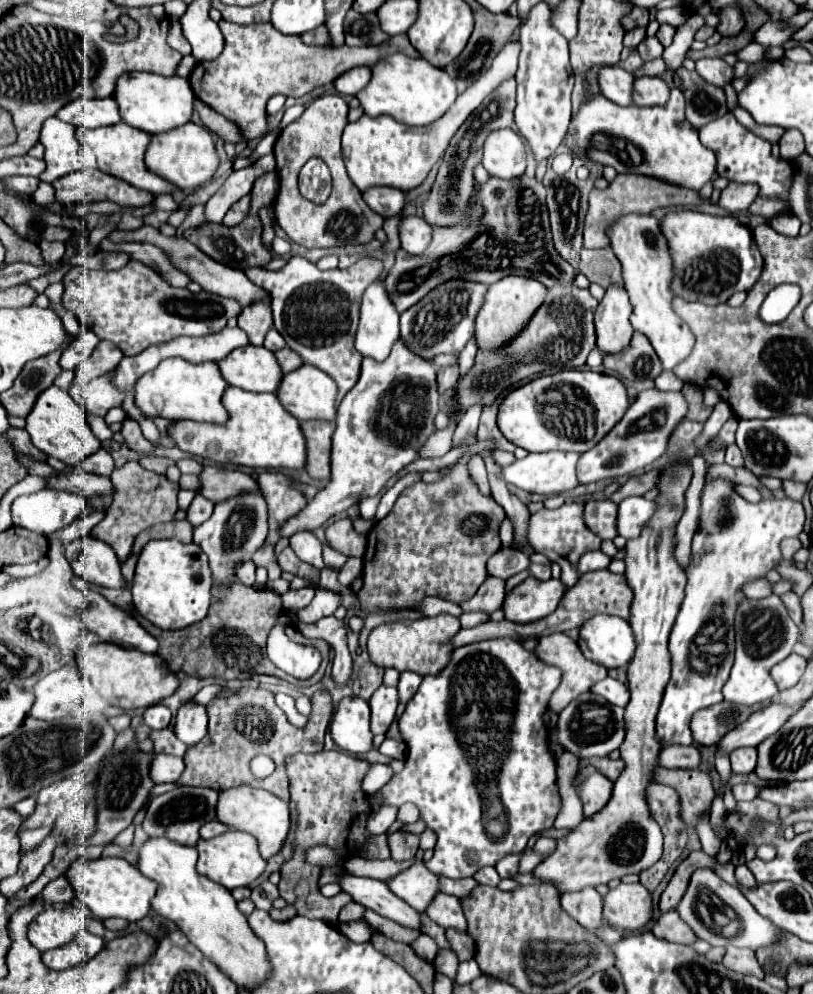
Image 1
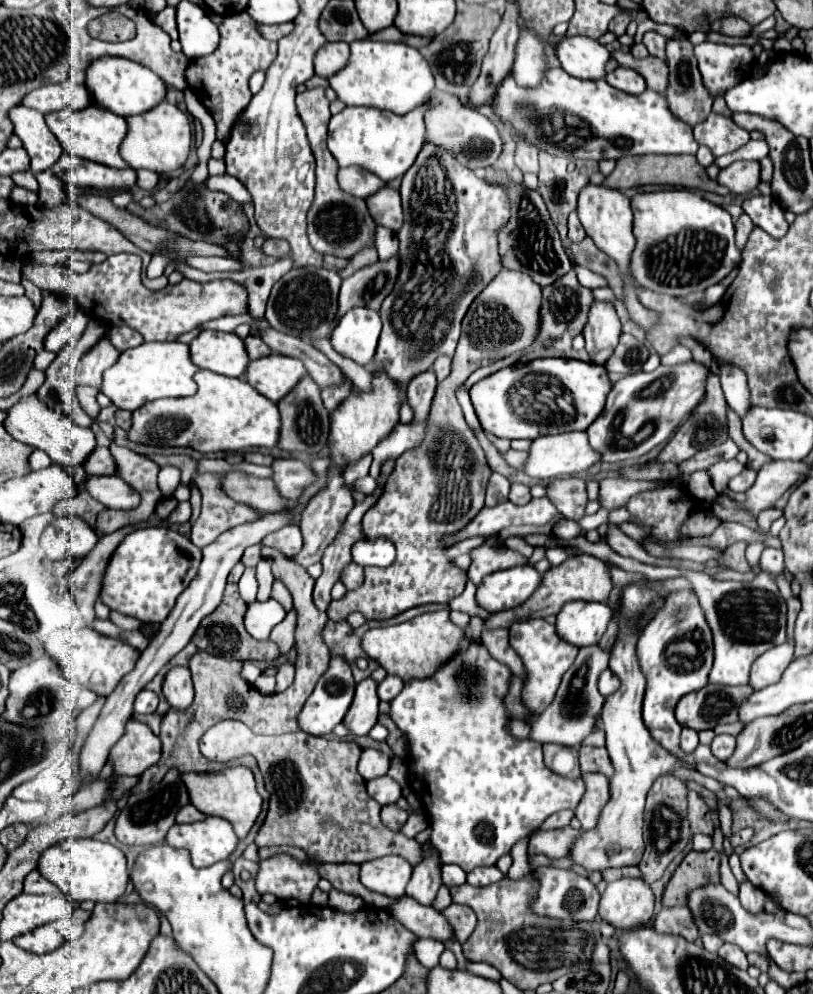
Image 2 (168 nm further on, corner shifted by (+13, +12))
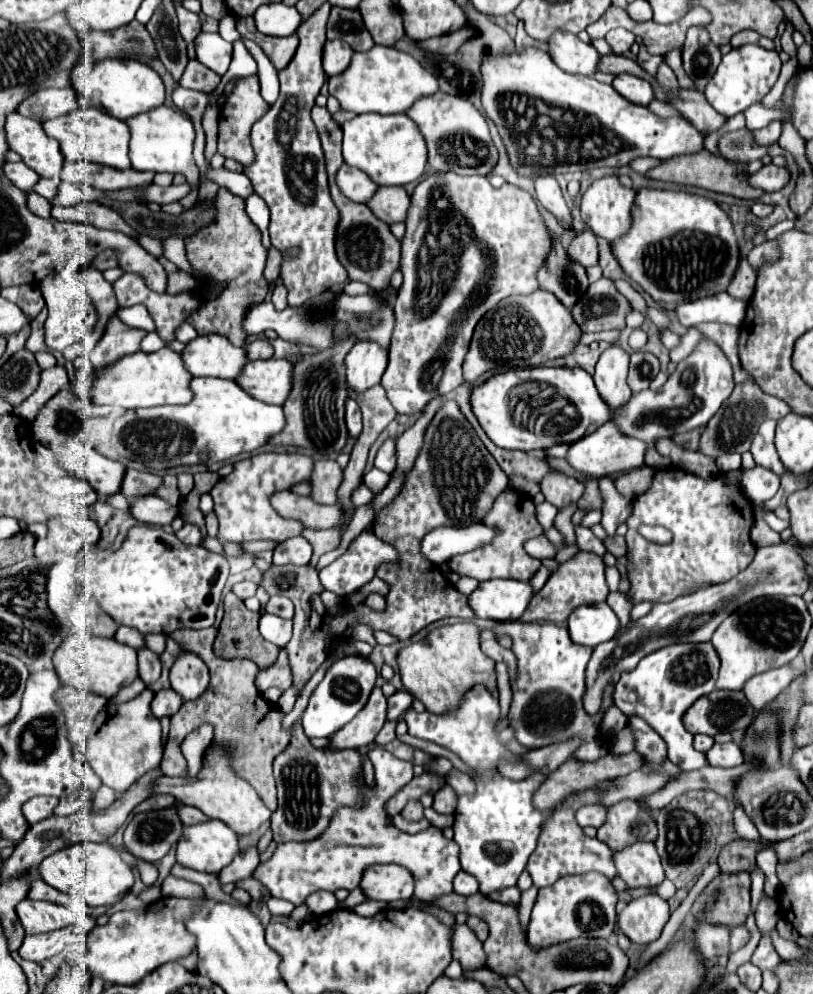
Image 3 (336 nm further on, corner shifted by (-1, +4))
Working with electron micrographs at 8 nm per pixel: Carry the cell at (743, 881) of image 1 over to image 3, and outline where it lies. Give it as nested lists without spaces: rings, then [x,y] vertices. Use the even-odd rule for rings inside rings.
[[[762,936],[762,938],[760,938],[760,944],[758,944],[756,952],[752,954],[750,962],[752,962],[756,968],[760,968],[760,970],[772,970],[774,966],[778,966],[780,956],[776,954],[776,950],[774,950],[774,946],[772,946],[772,942],[770,942],[768,936]]]

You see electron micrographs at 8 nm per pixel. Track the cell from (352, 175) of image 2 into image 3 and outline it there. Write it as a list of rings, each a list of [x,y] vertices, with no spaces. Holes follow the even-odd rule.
[[[342,164],[340,170],[336,172],[336,184],[338,184],[340,192],[354,202],[366,202],[378,188],[370,180],[368,174],[364,174],[362,170],[356,170],[348,164]]]

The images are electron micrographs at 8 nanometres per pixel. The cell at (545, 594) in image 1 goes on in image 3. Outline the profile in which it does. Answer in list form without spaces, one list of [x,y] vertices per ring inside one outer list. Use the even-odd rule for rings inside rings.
[[[488,580],[468,594],[468,604],[476,618],[490,618],[498,622],[518,620],[532,600],[528,582],[518,580]]]

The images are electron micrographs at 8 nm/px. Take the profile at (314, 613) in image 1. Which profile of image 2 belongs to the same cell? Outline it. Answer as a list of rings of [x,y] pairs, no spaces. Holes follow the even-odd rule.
[[[290,610],[284,618],[284,622],[280,622],[274,630],[272,630],[272,640],[280,646],[282,654],[286,654],[292,646],[294,646],[294,630],[296,630],[296,620],[298,620],[298,614],[296,610]]]

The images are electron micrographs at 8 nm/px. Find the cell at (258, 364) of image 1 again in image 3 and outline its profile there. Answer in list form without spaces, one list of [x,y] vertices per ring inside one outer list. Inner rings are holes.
[[[204,334],[182,350],[184,366],[192,376],[216,376],[234,380],[246,364],[246,350],[236,348],[220,334]]]

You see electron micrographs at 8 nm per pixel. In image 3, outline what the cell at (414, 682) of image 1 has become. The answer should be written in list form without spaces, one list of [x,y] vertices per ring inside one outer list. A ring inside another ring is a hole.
[[[400,690],[388,698],[388,720],[396,720],[400,714],[404,714],[412,704],[412,694],[406,690]]]

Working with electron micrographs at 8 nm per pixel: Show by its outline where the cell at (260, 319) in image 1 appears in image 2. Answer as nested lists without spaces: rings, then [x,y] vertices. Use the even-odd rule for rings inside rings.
[[[280,258],[274,264],[252,268],[252,270],[242,270],[242,272],[200,272],[196,268],[184,268],[178,266],[176,270],[182,272],[190,280],[198,280],[200,283],[206,283],[215,279],[232,279],[240,286],[246,286],[248,292],[248,314],[254,320],[264,318],[264,308],[266,300],[270,296],[270,290],[278,278],[282,278],[288,270],[294,268],[292,258]]]

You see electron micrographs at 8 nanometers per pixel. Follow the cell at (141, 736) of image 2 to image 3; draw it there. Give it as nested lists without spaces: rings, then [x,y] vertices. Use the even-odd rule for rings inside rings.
[[[146,688],[140,696],[122,702],[122,704],[106,704],[106,720],[98,728],[96,734],[88,738],[86,744],[86,758],[92,764],[94,772],[100,776],[102,784],[108,788],[114,788],[118,794],[128,790],[140,776],[144,776],[148,770],[160,766],[162,762],[162,732],[158,718],[150,712],[150,702],[154,698],[154,692]]]

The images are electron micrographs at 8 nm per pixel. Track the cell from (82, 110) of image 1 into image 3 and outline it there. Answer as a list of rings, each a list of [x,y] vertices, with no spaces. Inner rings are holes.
[[[46,88],[34,92],[24,102],[20,102],[16,112],[20,112],[26,118],[44,122],[68,114],[76,108],[78,108],[78,100],[72,88]]]

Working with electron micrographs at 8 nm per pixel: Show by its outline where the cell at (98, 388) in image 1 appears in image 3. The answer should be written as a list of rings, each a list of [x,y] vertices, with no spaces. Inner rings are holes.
[[[114,314],[108,320],[108,326],[104,330],[104,336],[100,338],[100,342],[96,344],[96,348],[90,354],[92,366],[102,368],[108,366],[112,362],[116,362],[118,358],[122,358],[124,354],[134,354],[140,350],[140,342],[148,332],[144,330],[136,330],[126,326],[122,320],[118,320],[118,316]]]

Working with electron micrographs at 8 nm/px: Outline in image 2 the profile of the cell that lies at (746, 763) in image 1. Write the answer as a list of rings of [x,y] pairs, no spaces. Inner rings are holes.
[[[720,734],[720,736],[716,736],[716,738],[712,740],[710,748],[712,748],[712,752],[714,752],[714,756],[716,756],[718,760],[728,760],[728,758],[734,754],[736,738],[730,736],[730,734]]]

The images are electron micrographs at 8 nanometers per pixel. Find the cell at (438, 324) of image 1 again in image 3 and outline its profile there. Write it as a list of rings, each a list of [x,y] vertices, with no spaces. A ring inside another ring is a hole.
[[[438,172],[422,180],[410,196],[406,234],[400,244],[404,284],[394,304],[396,328],[382,386],[398,414],[418,414],[430,400],[446,396],[464,384],[462,360],[478,320],[500,300],[512,294],[530,294],[540,288],[536,274],[552,250],[552,234],[528,192],[512,184],[492,188],[486,176]]]

